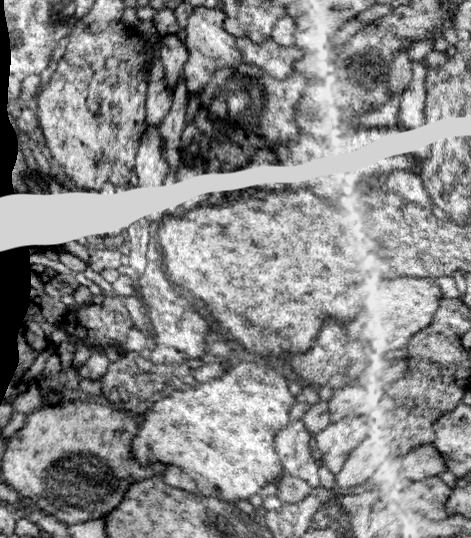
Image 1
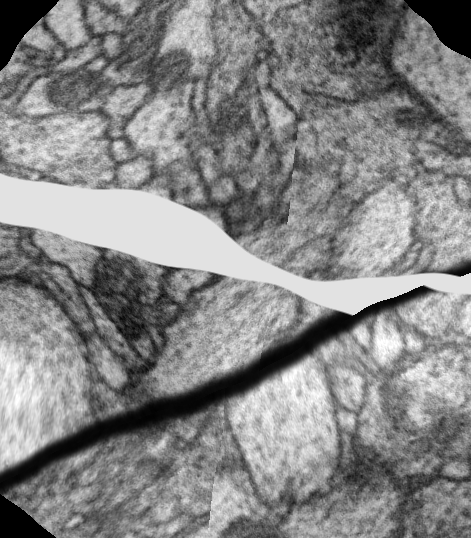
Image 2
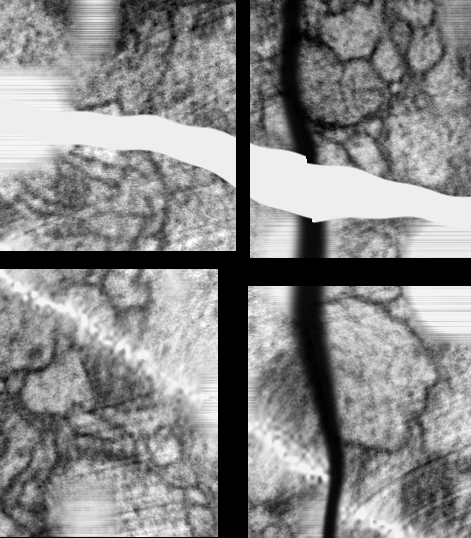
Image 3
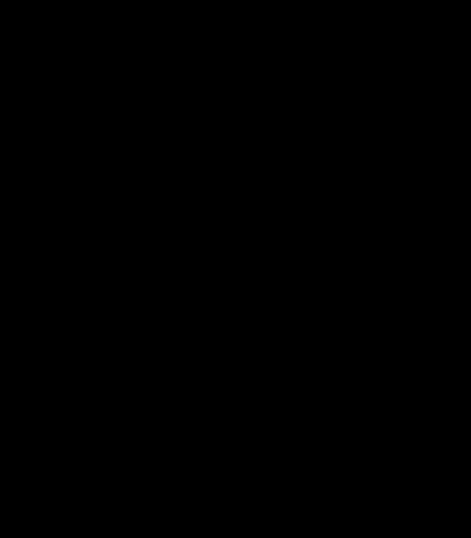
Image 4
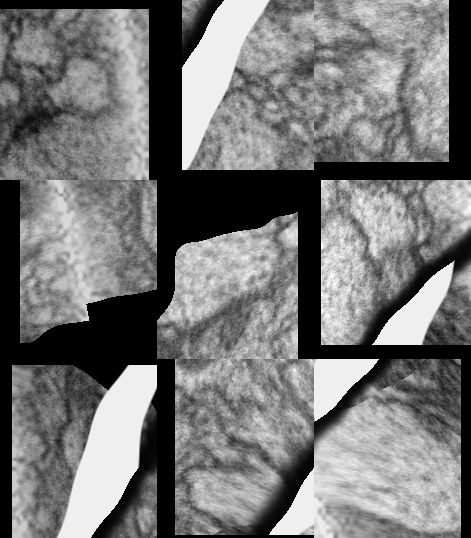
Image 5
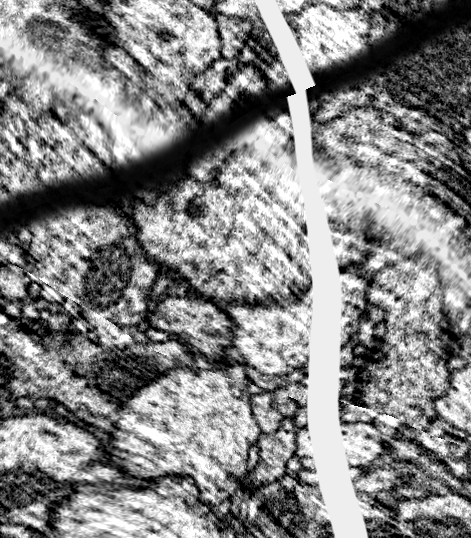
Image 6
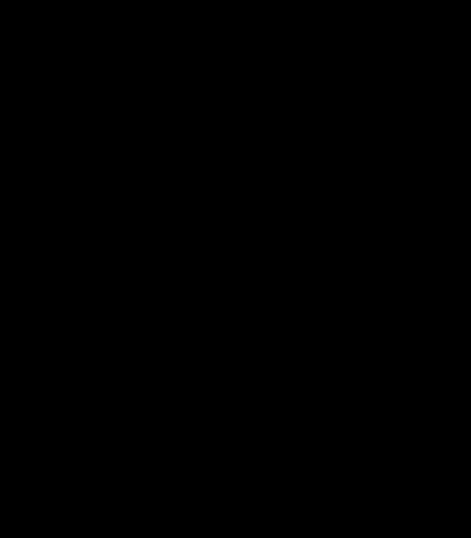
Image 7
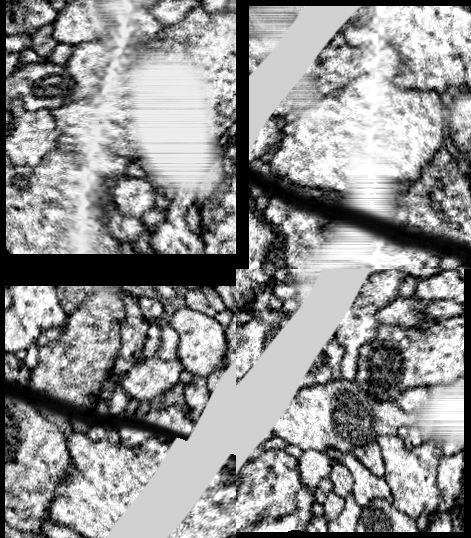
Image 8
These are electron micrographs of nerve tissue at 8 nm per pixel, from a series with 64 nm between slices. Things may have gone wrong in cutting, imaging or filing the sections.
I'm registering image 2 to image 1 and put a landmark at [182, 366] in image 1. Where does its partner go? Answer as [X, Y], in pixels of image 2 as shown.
[210, 418]

